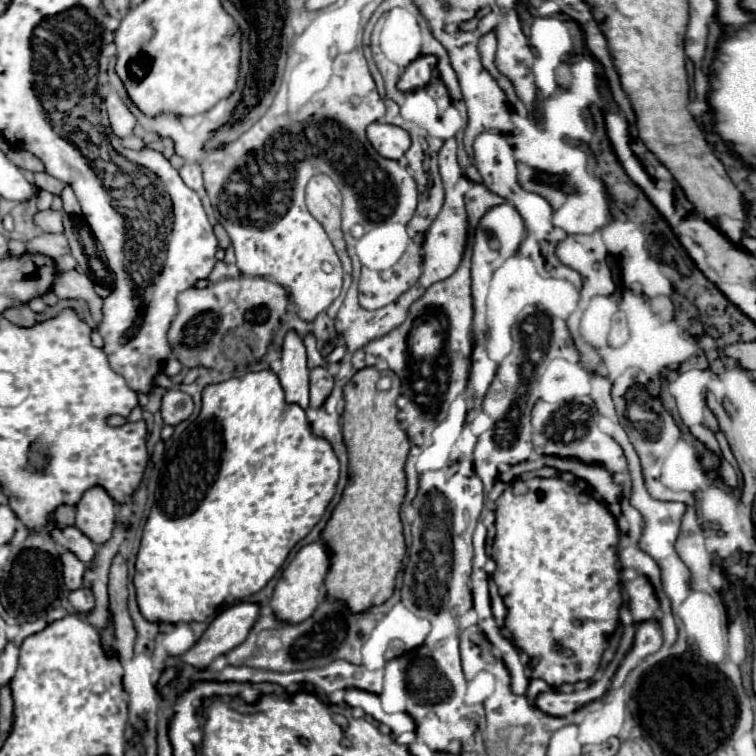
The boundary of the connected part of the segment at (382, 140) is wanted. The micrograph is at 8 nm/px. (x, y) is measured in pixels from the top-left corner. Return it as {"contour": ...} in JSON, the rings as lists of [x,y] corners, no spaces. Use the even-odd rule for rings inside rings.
{"contour":[[[372,122],[366,130],[374,150],[390,160],[400,160],[410,148],[410,136],[404,128],[386,122]]]}

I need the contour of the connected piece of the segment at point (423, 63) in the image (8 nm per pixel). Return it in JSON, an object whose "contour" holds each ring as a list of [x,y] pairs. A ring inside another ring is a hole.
{"contour":[[[432,54],[418,56],[414,62],[410,62],[410,66],[404,68],[404,74],[398,82],[398,88],[402,92],[424,88],[432,80],[434,68],[436,68],[436,58]]]}

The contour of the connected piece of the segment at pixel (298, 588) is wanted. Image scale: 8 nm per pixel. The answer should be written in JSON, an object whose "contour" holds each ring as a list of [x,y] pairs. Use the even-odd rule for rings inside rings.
{"contour":[[[322,538],[302,546],[298,550],[298,554],[292,558],[292,562],[284,568],[284,572],[274,588],[274,596],[270,600],[270,606],[278,620],[304,622],[306,618],[310,618],[310,614],[314,614],[314,610],[320,604],[320,598],[324,596],[324,576],[330,568],[330,558],[332,558],[332,554]]]}

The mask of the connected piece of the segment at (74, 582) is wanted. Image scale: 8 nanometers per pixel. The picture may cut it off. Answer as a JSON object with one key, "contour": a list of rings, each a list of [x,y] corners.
{"contour":[[[68,550],[60,554],[62,558],[62,574],[64,574],[64,582],[68,586],[68,590],[74,590],[74,588],[80,588],[82,586],[82,576],[84,576],[84,570],[86,570],[86,564],[82,560],[78,560],[74,554],[70,554]]]}

